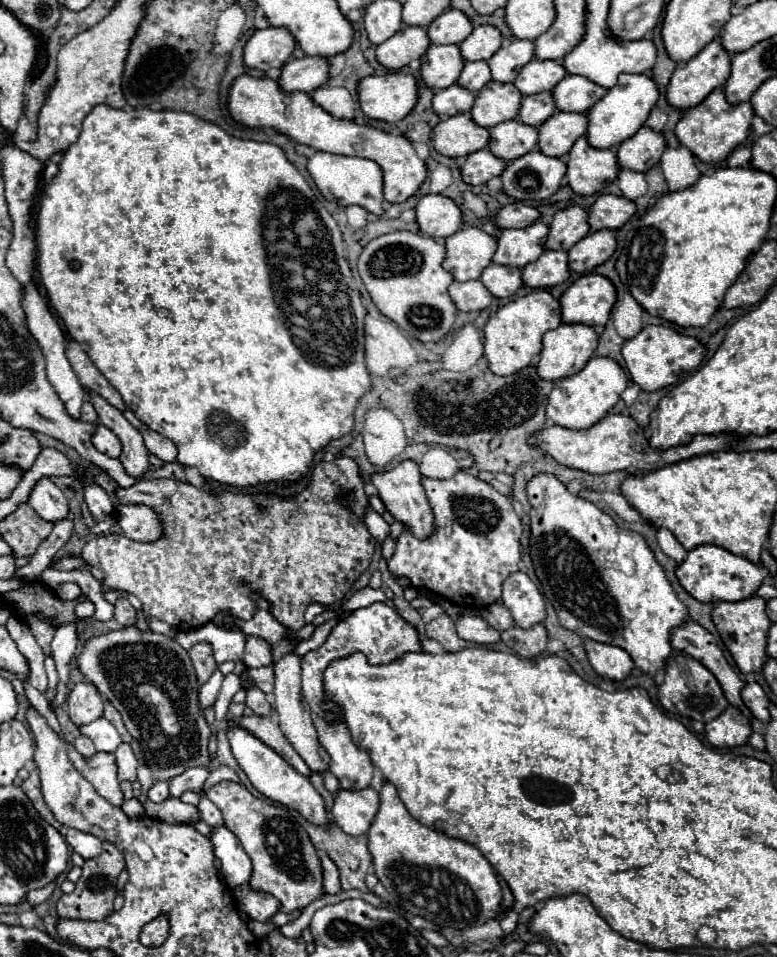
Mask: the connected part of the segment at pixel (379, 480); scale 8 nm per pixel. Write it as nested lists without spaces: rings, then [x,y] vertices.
[[[404,460],[398,466],[394,466],[392,470],[378,472],[372,476],[372,484],[378,488],[380,500],[384,502],[386,510],[398,522],[402,522],[406,528],[410,528],[410,532],[416,538],[426,540],[426,536],[430,536],[434,532],[434,514],[432,514],[432,508],[428,504],[428,498],[426,498],[426,492],[422,488],[420,480],[422,480],[422,474],[418,470],[418,464],[412,460]]]

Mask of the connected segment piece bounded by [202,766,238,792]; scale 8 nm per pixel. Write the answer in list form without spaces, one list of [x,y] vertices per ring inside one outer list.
[[[228,766],[214,768],[214,770],[210,772],[210,776],[208,776],[208,780],[206,780],[206,784],[204,784],[202,792],[204,792],[204,790],[208,790],[208,788],[212,788],[212,786],[214,786],[214,784],[218,784],[218,782],[224,782],[224,780],[232,780],[232,782],[236,782],[236,780],[238,780],[238,776],[236,776],[236,772],[234,772],[232,768],[228,768]]]

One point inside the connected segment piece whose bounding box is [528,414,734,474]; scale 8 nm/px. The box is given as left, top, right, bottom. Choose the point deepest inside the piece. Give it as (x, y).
(615, 443)

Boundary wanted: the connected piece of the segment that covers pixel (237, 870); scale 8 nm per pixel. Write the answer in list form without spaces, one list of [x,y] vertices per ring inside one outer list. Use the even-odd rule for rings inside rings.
[[[218,826],[212,828],[210,842],[214,848],[214,856],[220,858],[222,862],[222,870],[220,870],[222,880],[230,888],[238,888],[246,884],[252,876],[252,864],[244,848],[238,844],[236,836],[226,826]]]

